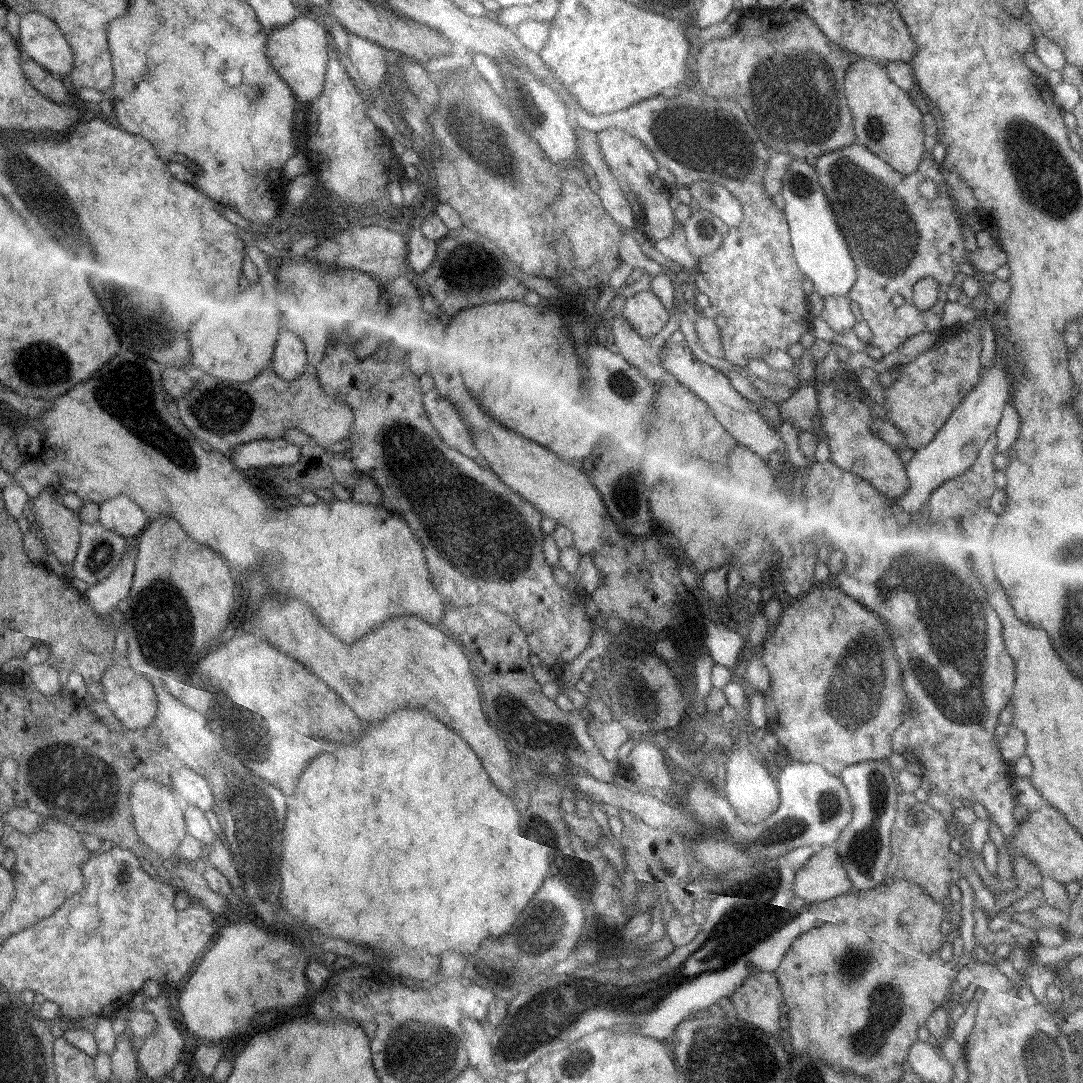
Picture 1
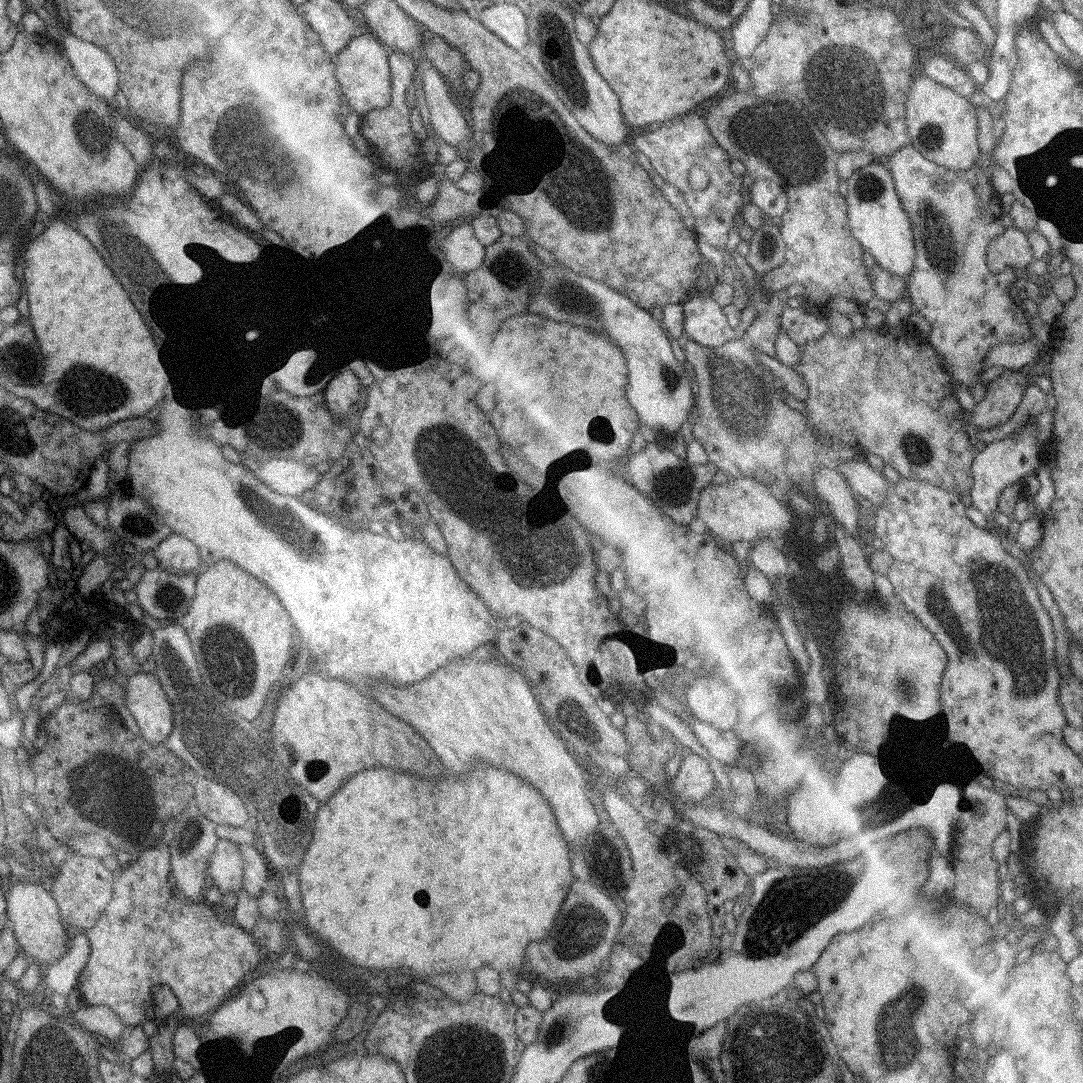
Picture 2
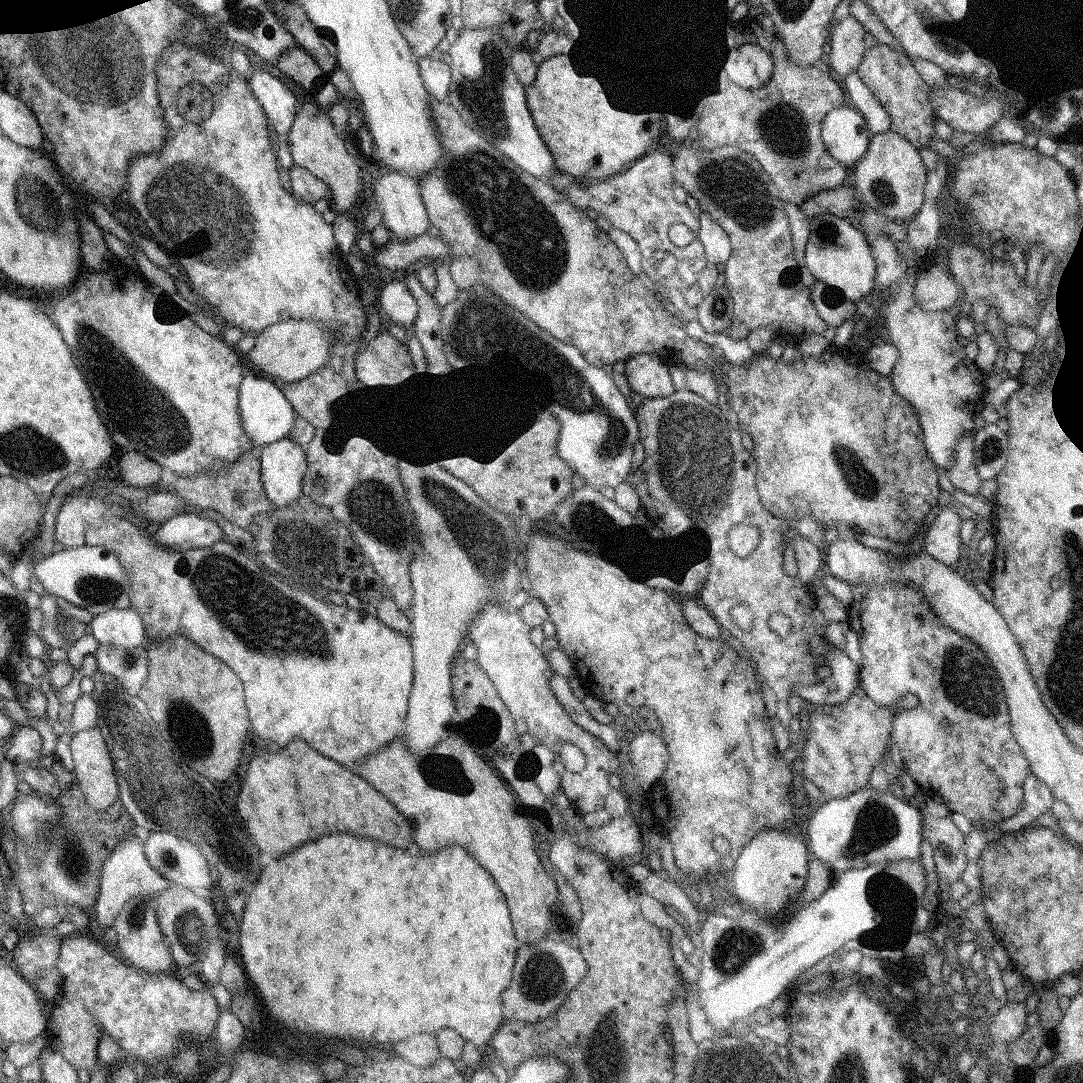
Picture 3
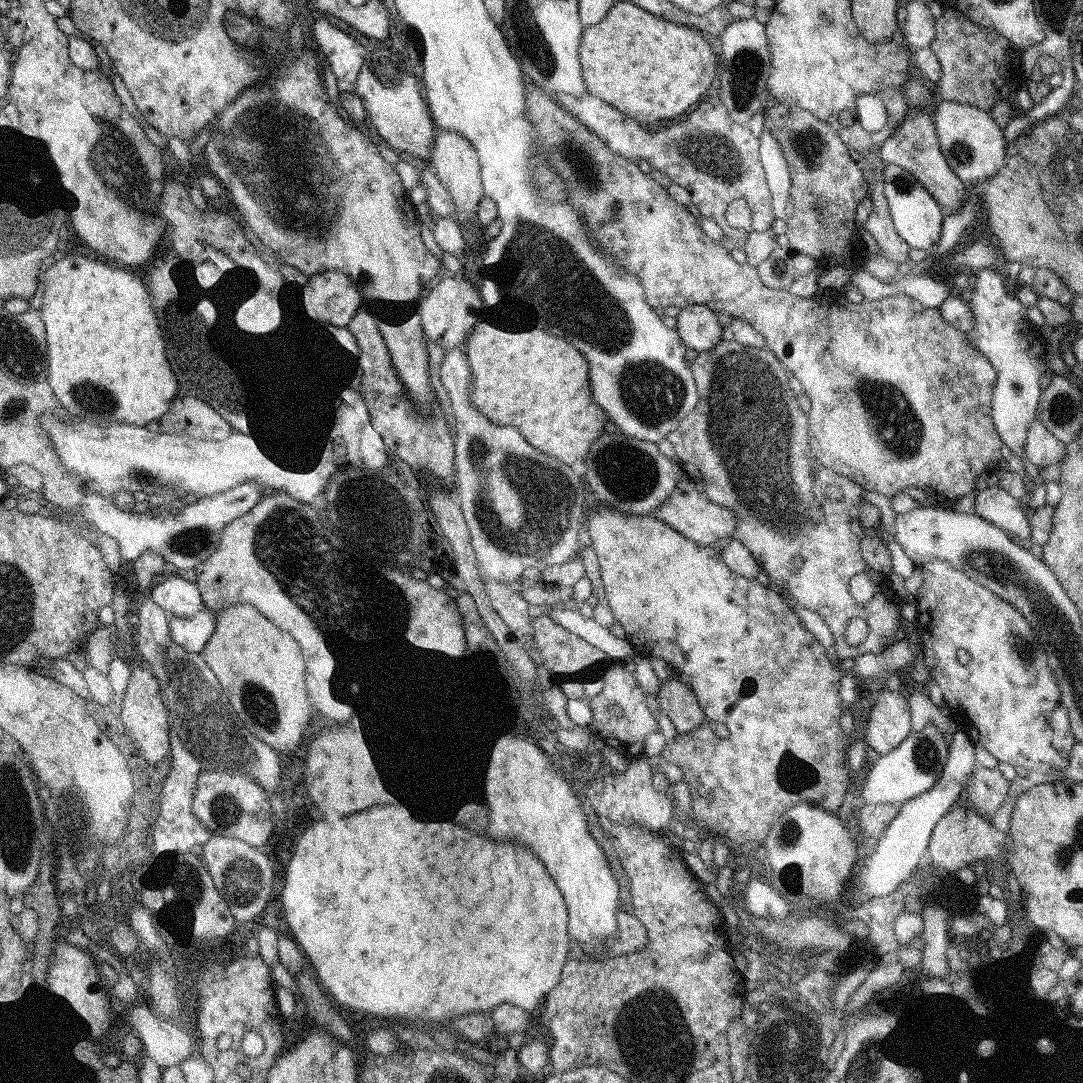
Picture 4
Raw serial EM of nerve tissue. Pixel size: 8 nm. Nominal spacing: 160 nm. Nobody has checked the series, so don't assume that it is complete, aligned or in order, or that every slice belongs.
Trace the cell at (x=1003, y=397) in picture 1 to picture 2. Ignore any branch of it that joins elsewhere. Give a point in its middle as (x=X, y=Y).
(x=1005, y=462)

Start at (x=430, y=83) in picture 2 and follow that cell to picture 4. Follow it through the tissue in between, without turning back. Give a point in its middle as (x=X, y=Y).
(x=456, y=162)

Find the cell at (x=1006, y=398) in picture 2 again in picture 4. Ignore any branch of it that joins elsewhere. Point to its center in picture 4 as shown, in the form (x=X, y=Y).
(x=1043, y=449)

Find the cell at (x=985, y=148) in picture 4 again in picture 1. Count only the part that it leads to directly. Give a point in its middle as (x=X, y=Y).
(x=887, y=122)

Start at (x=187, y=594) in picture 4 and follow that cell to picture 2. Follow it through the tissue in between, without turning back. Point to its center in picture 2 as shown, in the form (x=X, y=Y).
(x=177, y=555)

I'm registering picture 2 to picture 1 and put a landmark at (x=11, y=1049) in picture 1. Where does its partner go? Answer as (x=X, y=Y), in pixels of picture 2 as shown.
(x=45, y=1061)

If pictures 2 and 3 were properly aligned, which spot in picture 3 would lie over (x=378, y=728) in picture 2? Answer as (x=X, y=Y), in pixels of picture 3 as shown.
(x=326, y=776)

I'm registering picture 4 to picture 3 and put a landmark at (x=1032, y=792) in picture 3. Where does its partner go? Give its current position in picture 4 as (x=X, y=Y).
(x=1073, y=750)

